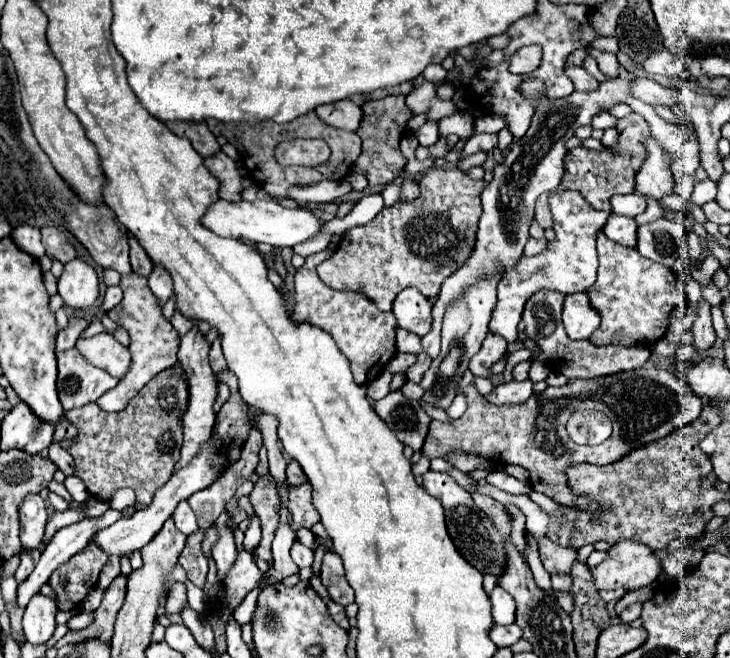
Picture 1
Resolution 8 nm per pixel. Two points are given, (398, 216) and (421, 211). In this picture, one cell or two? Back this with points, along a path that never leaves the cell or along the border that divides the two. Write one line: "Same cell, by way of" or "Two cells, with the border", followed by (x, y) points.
Same cell, by way of (409, 213)

